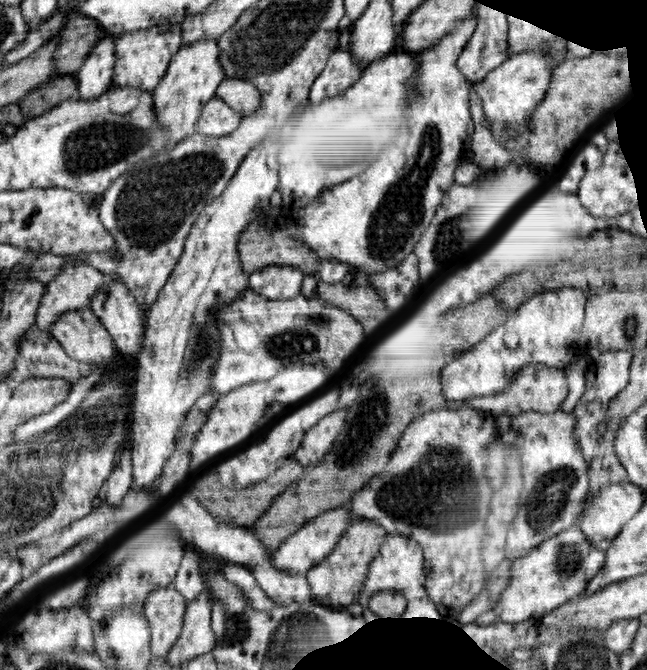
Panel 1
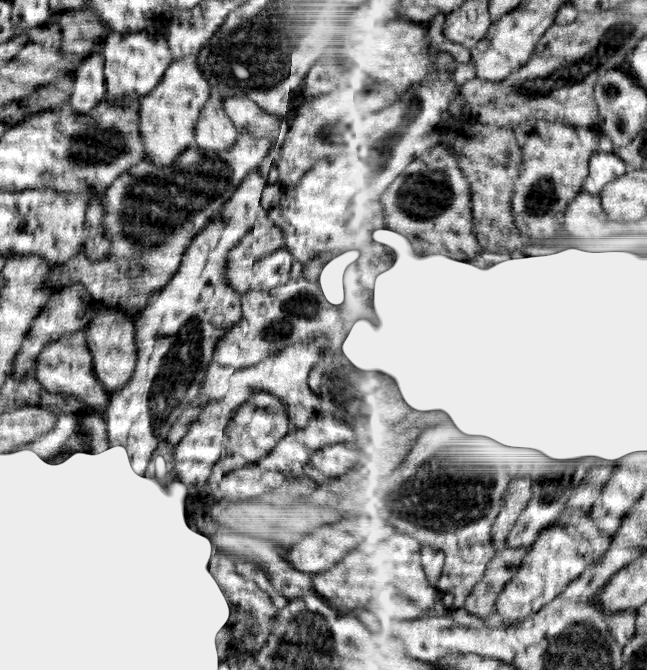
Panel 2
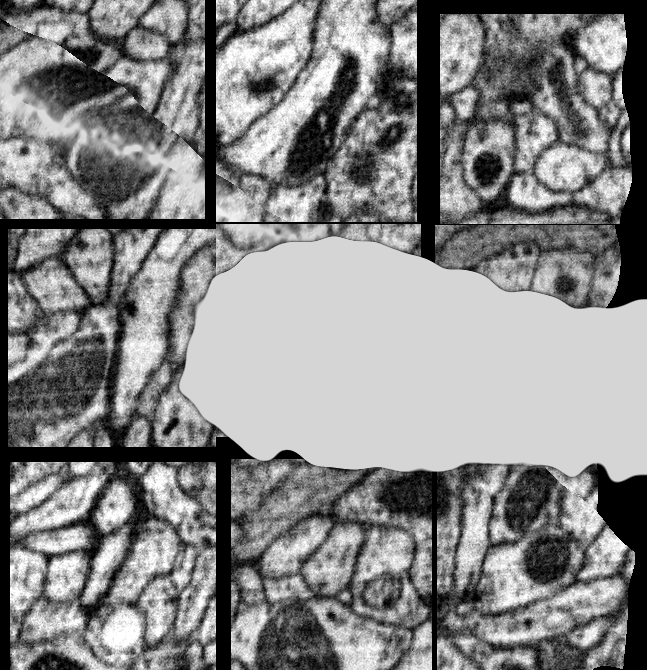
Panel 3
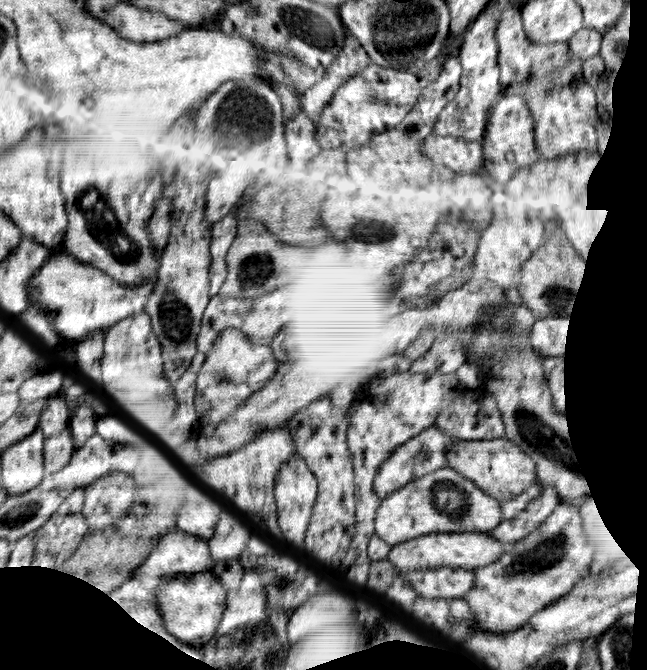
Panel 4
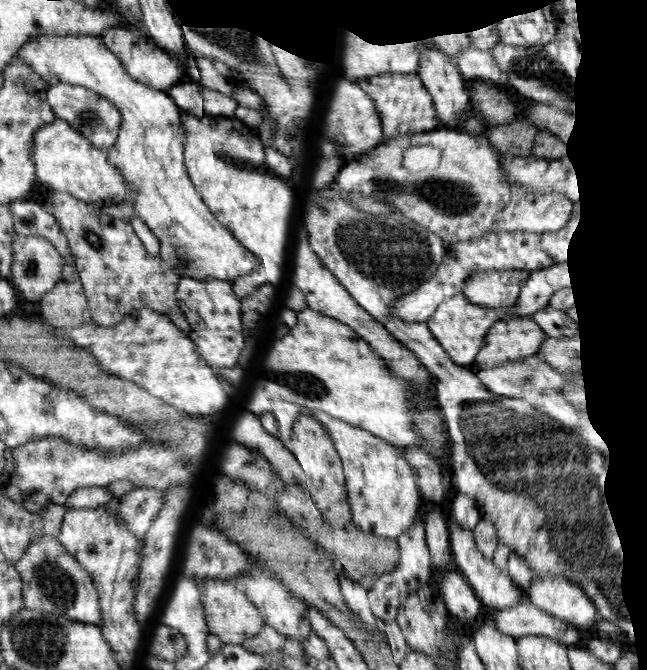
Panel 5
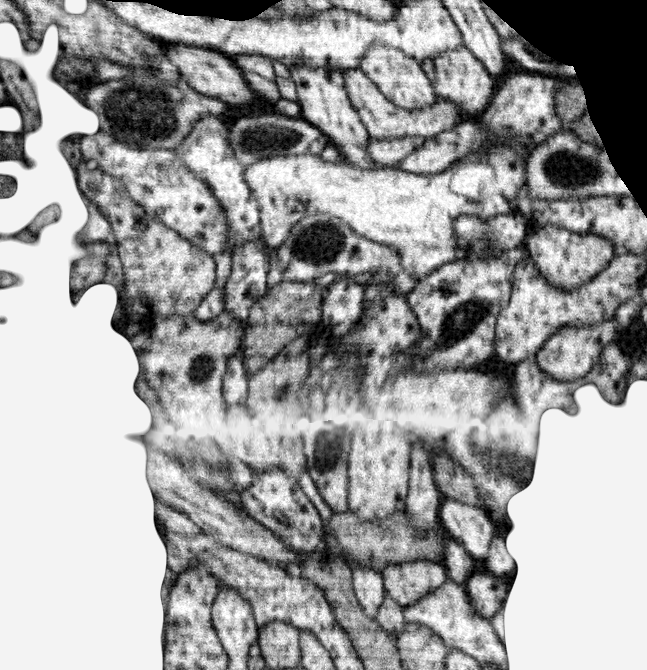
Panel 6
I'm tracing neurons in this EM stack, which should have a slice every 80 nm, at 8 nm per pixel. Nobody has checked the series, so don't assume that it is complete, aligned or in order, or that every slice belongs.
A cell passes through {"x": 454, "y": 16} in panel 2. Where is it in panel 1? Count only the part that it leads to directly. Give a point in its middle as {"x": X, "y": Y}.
{"x": 488, "y": 48}

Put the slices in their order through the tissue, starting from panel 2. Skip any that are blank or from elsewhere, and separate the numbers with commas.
2, 1, 3, 5, 6, 4

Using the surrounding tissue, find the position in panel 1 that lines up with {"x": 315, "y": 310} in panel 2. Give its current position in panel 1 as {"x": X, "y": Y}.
{"x": 338, "y": 327}

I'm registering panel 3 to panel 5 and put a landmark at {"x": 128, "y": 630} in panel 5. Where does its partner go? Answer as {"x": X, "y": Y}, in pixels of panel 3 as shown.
{"x": 461, "y": 554}

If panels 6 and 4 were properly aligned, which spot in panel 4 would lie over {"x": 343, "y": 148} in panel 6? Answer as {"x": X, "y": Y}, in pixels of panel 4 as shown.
{"x": 231, "y": 10}

